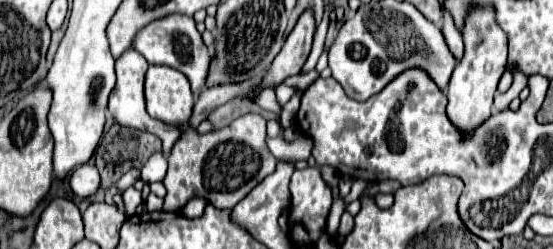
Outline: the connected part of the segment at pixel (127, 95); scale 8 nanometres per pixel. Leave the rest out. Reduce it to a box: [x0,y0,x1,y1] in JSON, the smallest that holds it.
[109,49,181,155]

